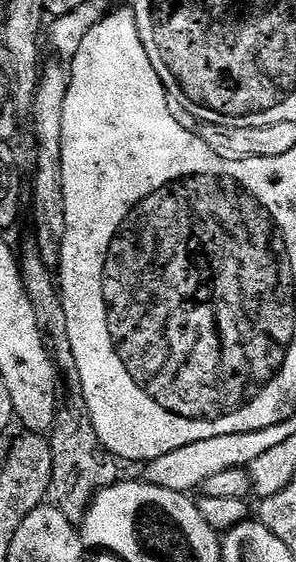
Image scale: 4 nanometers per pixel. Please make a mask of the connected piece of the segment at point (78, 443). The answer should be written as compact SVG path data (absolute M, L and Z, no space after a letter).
M59 407L48 439L52 452L52 482L48 496L64 514L64 518L71 522L81 521L95 492L127 479L127 465L102 447L90 417L81 407Z

